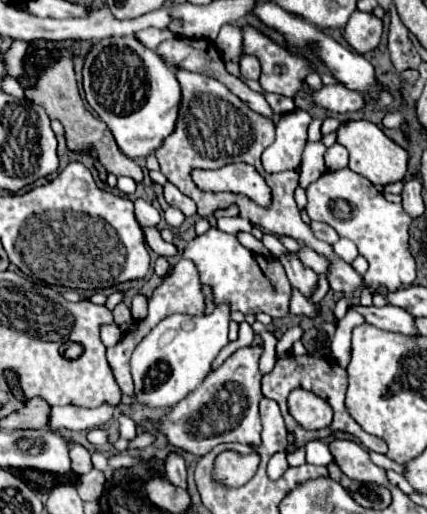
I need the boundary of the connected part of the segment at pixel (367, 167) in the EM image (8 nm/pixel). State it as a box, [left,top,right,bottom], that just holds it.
[336,119,408,185]

